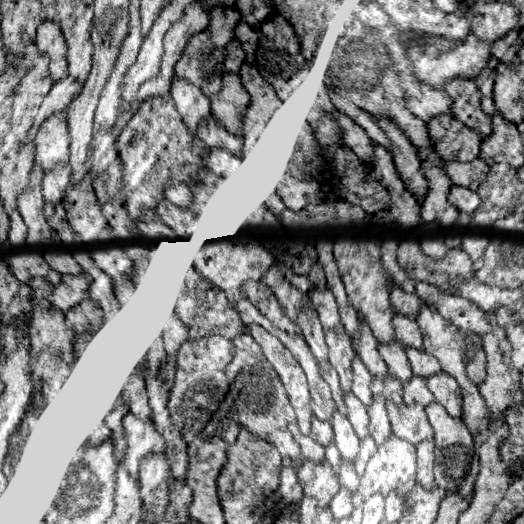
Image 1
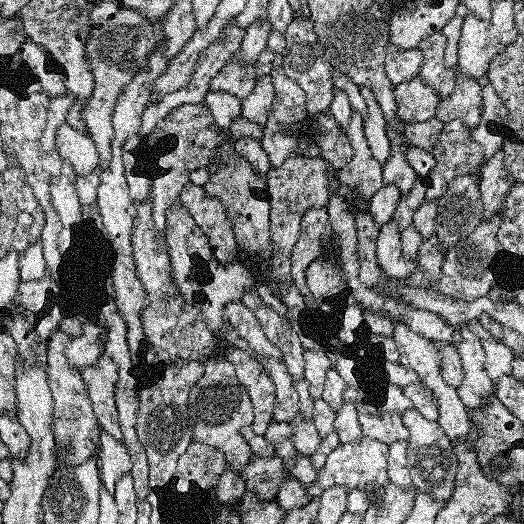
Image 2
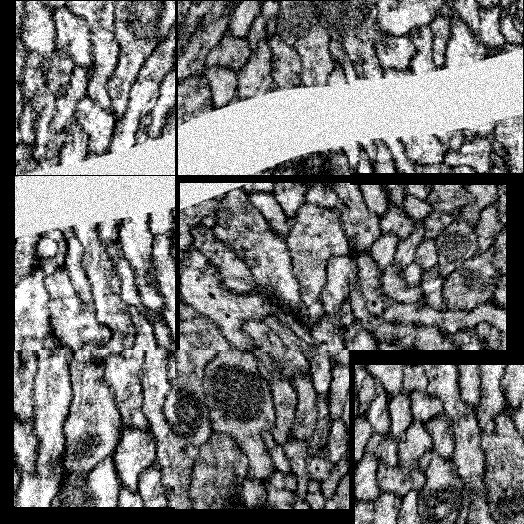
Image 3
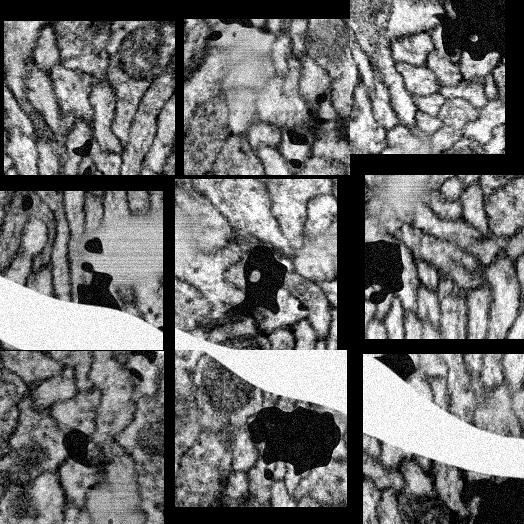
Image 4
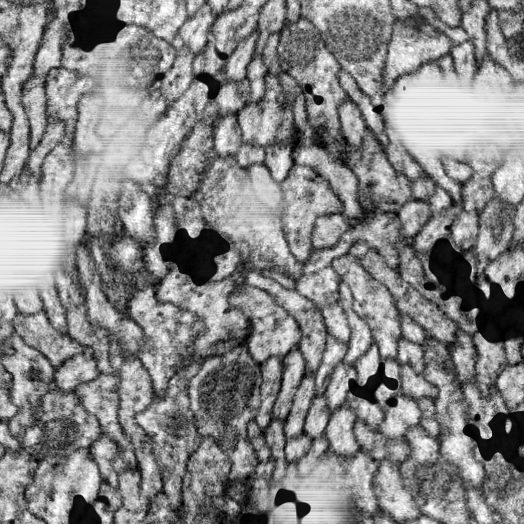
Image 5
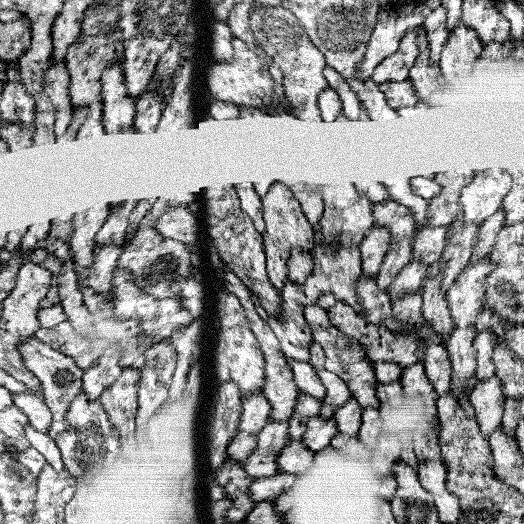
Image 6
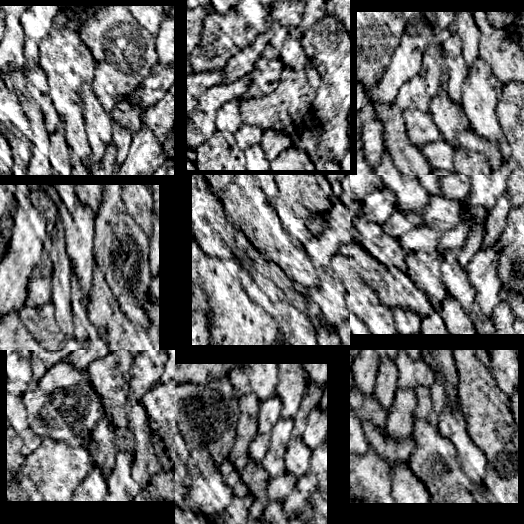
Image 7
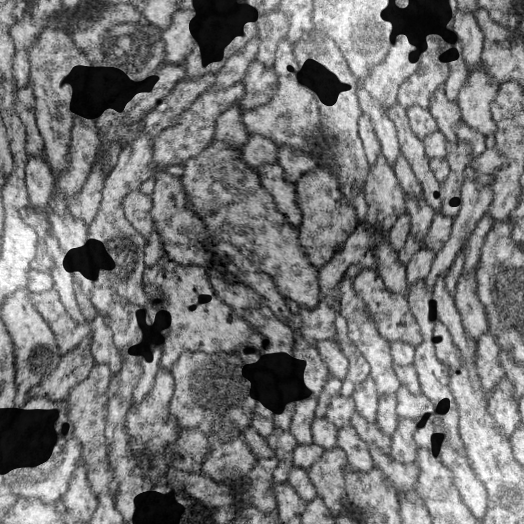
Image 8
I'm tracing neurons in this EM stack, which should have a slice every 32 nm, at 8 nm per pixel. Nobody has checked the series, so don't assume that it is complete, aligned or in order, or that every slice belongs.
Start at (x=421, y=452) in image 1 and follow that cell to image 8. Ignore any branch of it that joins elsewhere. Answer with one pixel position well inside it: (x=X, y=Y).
(x=418, y=523)

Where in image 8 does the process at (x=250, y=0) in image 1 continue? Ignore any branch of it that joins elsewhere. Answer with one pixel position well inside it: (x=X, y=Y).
(x=271, y=29)

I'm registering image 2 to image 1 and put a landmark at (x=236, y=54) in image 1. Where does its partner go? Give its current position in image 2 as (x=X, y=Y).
(x=268, y=59)

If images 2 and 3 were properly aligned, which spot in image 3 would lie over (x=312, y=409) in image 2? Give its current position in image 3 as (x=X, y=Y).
(x=330, y=428)

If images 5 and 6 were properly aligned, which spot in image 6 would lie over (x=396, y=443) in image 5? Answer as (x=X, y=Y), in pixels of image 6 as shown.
(x=385, y=474)

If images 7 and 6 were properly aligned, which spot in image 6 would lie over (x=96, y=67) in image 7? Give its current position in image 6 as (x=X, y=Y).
(x=127, y=45)

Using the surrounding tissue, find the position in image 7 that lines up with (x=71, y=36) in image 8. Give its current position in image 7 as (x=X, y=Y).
(x=78, y=30)

